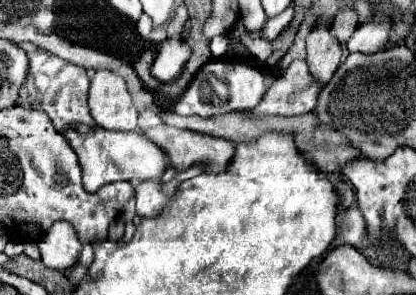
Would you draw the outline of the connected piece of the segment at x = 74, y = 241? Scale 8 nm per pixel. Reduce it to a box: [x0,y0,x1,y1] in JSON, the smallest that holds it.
[38,222,82,272]

